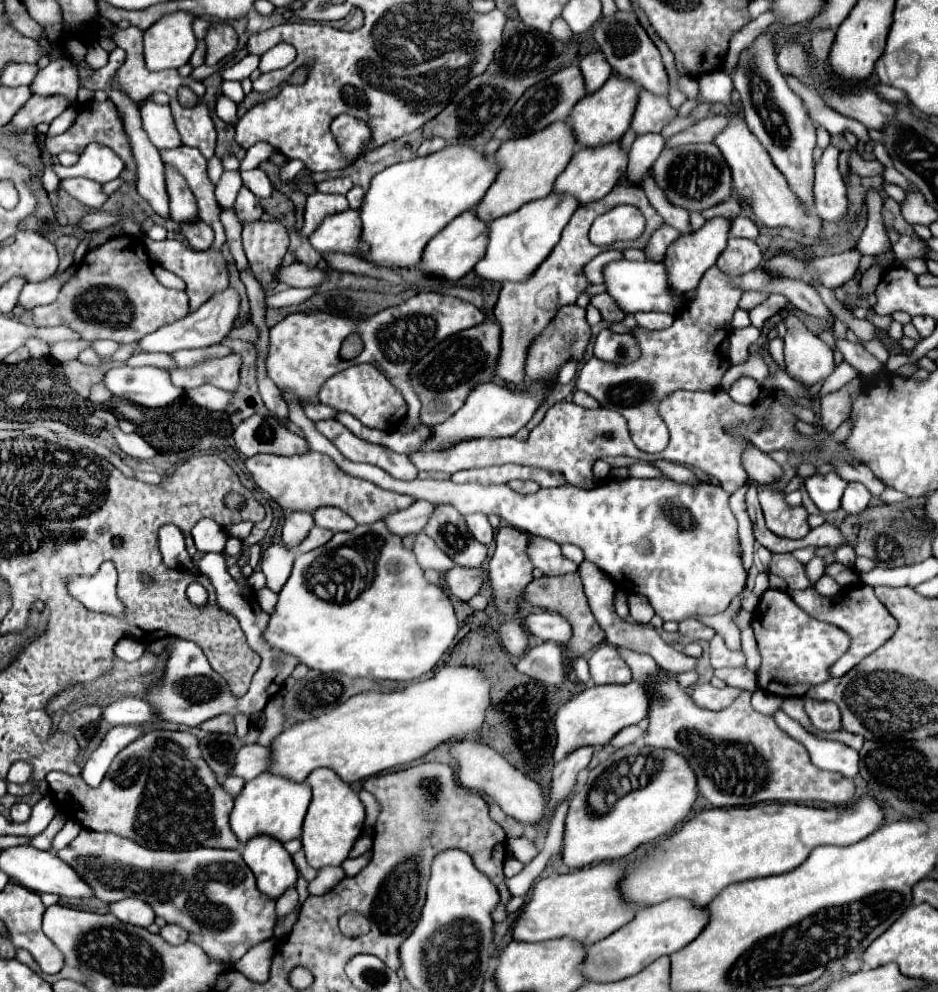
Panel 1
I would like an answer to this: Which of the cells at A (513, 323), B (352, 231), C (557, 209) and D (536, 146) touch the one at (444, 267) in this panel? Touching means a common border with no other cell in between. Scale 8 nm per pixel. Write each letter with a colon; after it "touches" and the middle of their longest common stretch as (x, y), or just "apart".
A: apart
B: apart
C: touches (485, 247)
D: touches (479, 218)

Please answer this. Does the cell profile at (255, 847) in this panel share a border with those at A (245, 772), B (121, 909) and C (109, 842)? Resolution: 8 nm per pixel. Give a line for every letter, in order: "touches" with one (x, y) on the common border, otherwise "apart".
A: apart
B: apart
C: touches (254, 877)

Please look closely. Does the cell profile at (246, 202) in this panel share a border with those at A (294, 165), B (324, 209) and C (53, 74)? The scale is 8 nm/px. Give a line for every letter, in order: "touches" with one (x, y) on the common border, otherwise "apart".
A: apart
B: apart
C: apart

